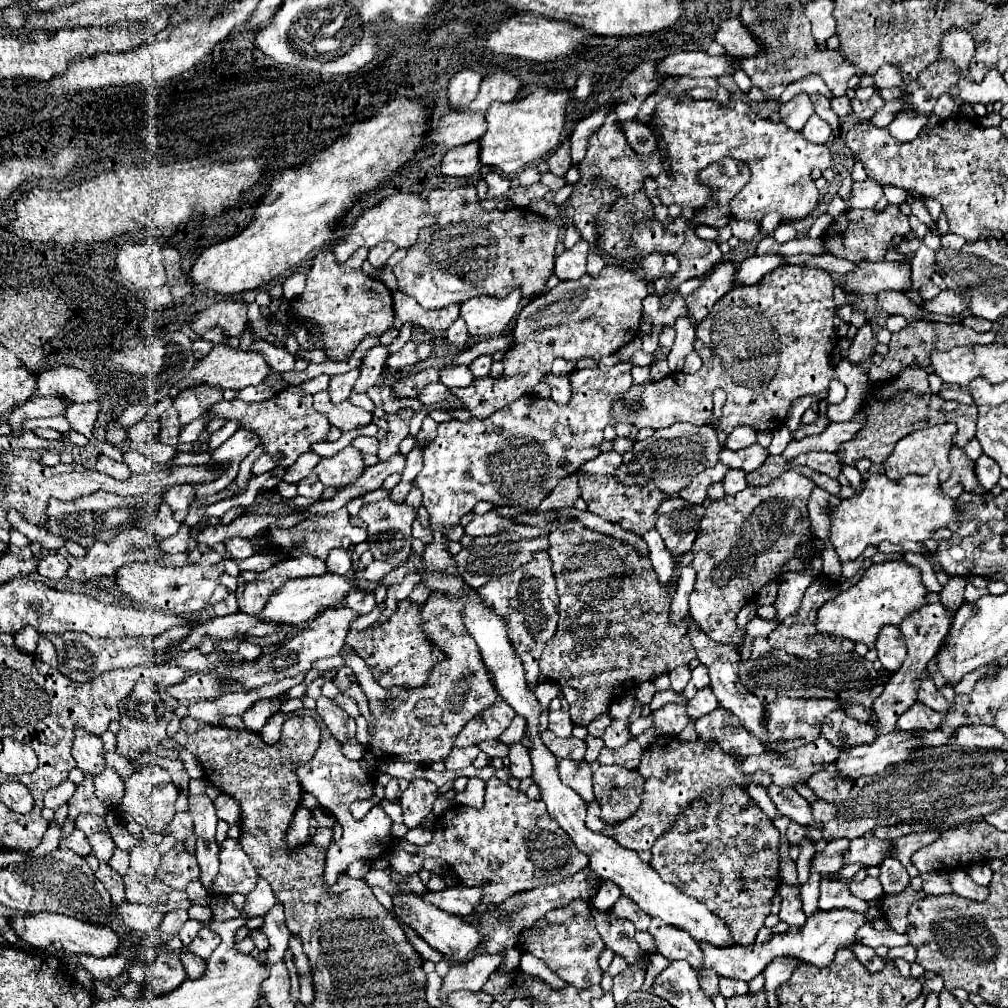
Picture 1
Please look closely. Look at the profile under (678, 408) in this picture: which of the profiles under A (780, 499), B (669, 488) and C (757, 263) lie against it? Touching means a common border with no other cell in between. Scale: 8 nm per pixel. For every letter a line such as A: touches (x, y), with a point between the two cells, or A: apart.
A: apart
B: touches (684, 421)
C: touches (761, 277)

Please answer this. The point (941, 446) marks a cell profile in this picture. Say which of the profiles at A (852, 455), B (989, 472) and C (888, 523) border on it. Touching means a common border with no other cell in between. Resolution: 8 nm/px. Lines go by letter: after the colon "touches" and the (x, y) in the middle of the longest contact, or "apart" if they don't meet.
A: touches (921, 429)
B: apart
C: touches (915, 474)

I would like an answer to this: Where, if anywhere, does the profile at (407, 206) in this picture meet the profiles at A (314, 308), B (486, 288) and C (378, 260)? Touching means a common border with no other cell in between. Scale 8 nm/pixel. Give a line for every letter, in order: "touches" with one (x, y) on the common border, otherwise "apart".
A: touches (349, 257)
B: touches (424, 226)
C: touches (384, 241)

